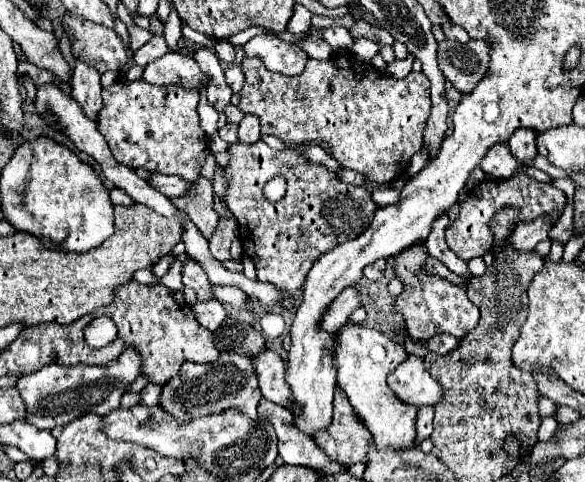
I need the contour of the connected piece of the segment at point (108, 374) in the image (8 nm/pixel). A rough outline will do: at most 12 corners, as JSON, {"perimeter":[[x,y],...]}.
{"perimeter":[[128,347],[108,365],[46,365],[18,381],[38,429],[120,407],[140,377]]}

